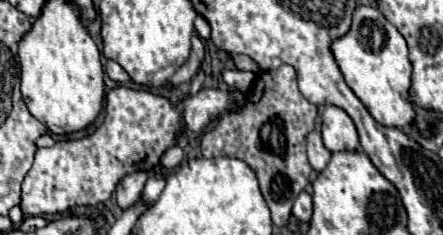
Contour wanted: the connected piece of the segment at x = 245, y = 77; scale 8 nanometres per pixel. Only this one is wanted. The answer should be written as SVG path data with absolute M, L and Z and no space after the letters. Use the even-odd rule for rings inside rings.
M225 70L223 72L223 80L231 86L231 88L237 88L241 94L249 94L251 86L253 86L253 80L255 80L255 74L253 72L241 72L241 70Z

